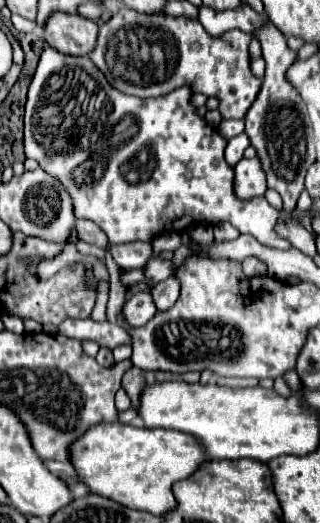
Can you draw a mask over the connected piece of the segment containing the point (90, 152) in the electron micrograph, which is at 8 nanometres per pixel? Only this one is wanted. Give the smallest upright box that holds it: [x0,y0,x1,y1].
[24,48,292,250]

